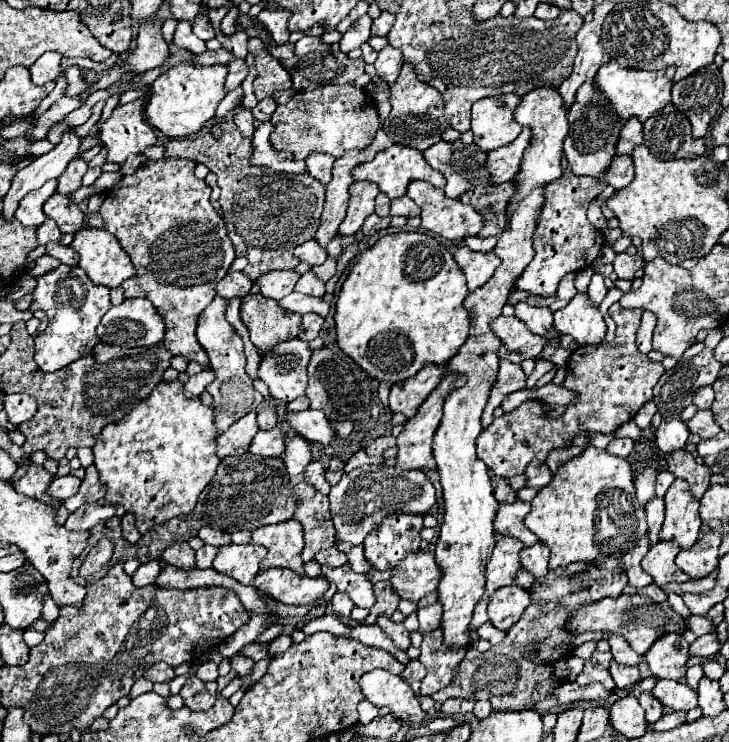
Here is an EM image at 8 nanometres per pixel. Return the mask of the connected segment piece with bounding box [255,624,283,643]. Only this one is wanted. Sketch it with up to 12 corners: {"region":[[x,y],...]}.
{"region":[[269,626],[255,642],[270,643],[282,635],[283,626]]}

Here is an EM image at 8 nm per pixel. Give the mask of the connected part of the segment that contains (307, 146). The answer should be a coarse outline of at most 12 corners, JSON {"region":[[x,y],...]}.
{"region":[[351,84],[297,92],[271,118],[275,150],[305,160],[365,148],[373,98]]}

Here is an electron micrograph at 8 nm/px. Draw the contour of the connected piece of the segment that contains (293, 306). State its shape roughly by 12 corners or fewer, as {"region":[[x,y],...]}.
{"region":[[291,292],[279,300],[289,312],[327,316],[329,304],[315,296]]}

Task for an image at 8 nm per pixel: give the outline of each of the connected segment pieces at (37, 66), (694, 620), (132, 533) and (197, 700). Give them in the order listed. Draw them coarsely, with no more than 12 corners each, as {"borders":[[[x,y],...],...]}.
{"borders":[[[45,52],[31,68],[33,84],[55,82],[61,72],[57,52]],[[689,616],[687,624],[695,636],[707,634],[713,626],[703,616]],[[135,516],[121,518],[123,538],[137,542]],[[191,676],[181,688],[183,704],[205,712],[215,702],[217,682]]]}

